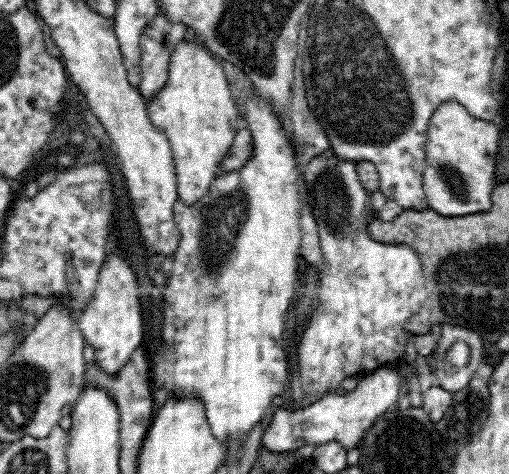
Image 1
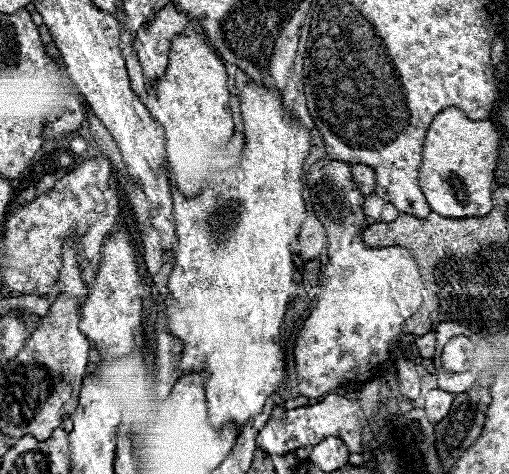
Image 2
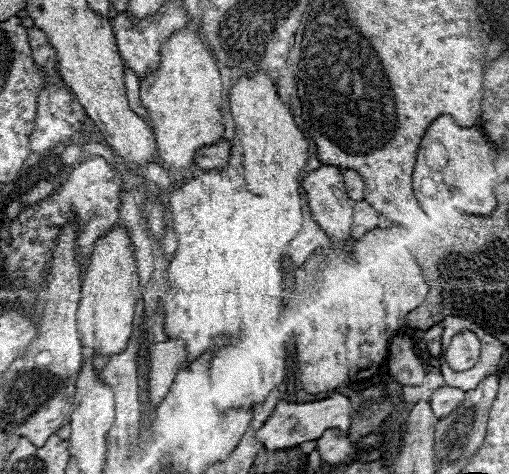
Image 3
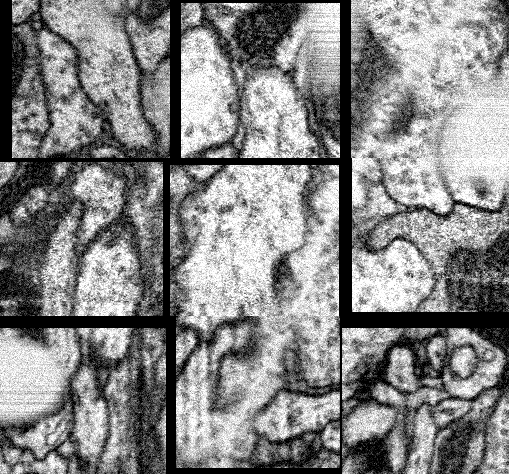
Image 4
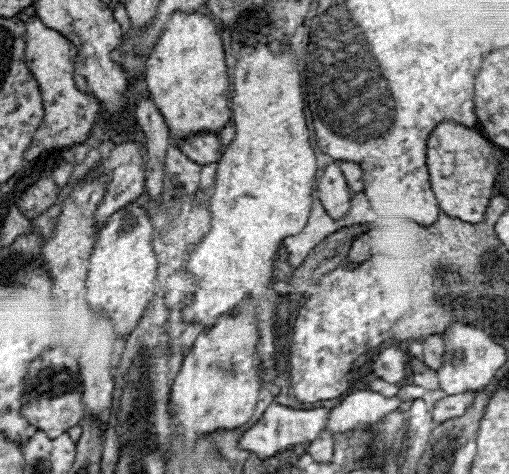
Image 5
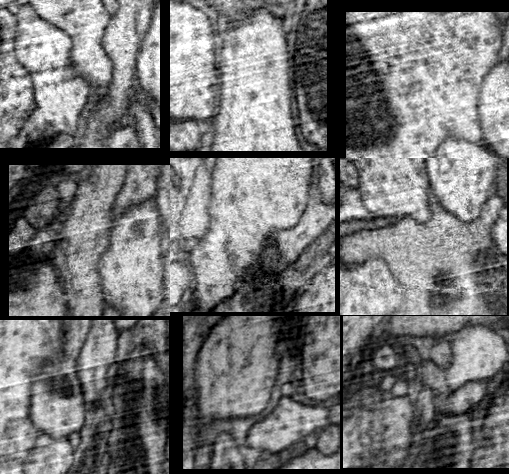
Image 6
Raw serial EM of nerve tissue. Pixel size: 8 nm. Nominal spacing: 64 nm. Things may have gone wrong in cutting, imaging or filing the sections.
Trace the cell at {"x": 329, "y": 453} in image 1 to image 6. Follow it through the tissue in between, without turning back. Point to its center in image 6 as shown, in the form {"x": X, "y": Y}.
{"x": 329, "y": 442}

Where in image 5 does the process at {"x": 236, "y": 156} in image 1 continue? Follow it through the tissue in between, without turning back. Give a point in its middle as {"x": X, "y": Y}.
{"x": 205, "y": 149}

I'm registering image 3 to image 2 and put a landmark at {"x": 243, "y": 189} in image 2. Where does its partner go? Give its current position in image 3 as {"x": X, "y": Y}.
{"x": 237, "y": 194}

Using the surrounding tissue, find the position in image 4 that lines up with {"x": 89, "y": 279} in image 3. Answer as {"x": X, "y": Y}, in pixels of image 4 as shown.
{"x": 84, "y": 285}

